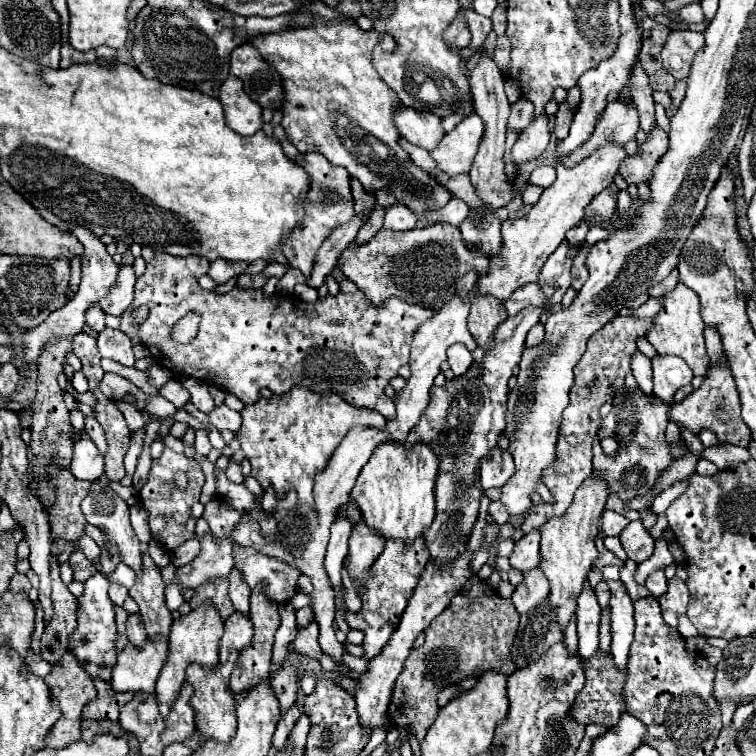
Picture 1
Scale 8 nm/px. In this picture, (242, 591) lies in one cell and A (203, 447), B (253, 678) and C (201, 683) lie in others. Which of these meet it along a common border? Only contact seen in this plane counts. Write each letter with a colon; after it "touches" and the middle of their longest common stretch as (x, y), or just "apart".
A: apart
B: touches (248, 603)
C: apart

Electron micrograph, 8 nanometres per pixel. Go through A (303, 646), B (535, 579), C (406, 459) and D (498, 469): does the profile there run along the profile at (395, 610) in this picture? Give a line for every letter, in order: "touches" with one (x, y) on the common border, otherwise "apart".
A: apart
B: apart
C: touches (414, 542)
D: apart

